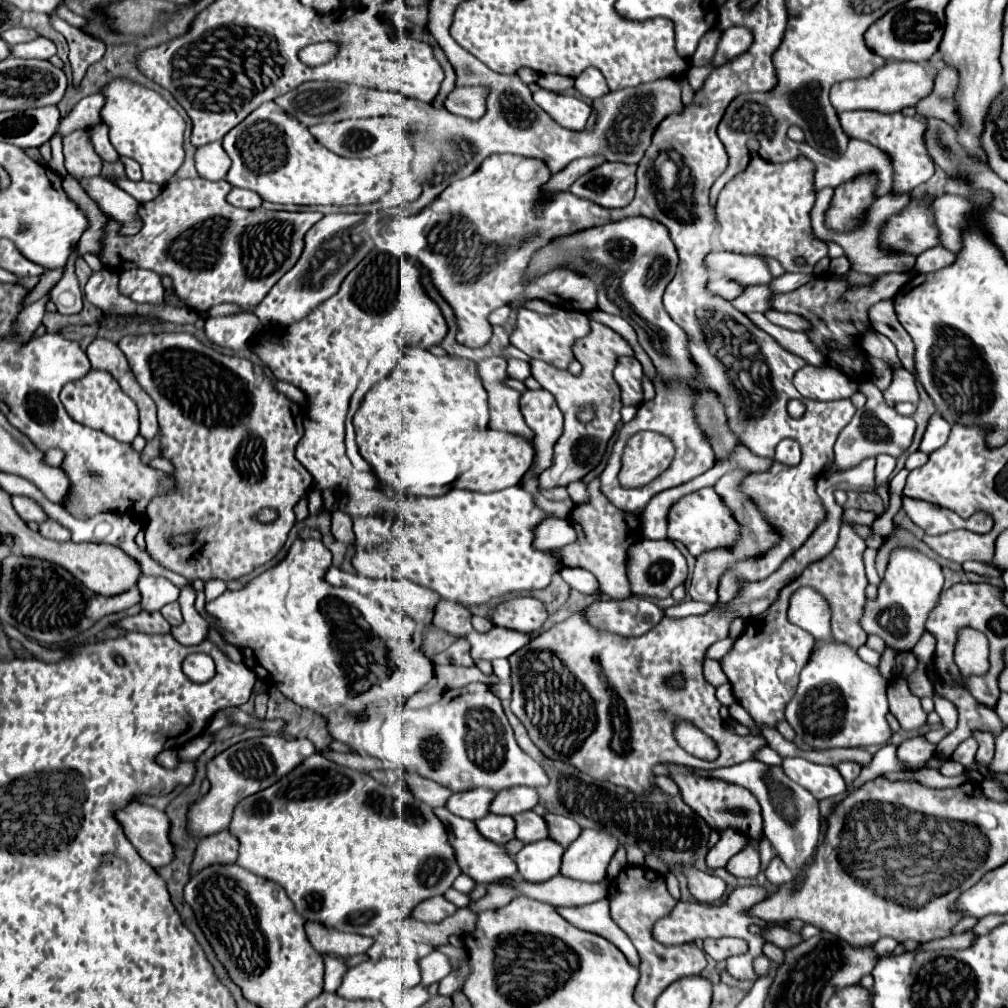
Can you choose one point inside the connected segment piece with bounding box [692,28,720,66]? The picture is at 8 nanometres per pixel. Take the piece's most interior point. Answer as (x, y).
(705, 51)

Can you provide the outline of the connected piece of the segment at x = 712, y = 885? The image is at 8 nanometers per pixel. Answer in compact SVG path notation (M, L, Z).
M680 868L688 878L688 886L692 896L702 904L716 904L726 894L726 882L710 872L700 872L694 868Z

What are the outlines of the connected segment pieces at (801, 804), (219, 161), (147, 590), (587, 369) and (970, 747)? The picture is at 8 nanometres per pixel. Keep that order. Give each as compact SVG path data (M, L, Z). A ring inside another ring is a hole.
M736 764L726 768L714 770L702 770L691 768L696 774L703 777L712 777L738 784L754 792L762 806L762 818L764 818L764 836L770 840L776 856L796 874L808 856L812 856L814 846L818 842L818 800L804 790L802 786L794 784L784 772L782 766L768 768L764 764Z
M222 142L204 144L196 150L196 170L208 180L222 180L230 170L230 158L222 148Z
M140 576L136 586L142 594L140 606L146 612L160 610L162 606L178 600L178 594L180 594L178 586L174 586L170 580L160 578L160 576Z
M590 322L590 326L592 326L590 334L580 338L574 344L574 356L578 358L578 362L582 362L580 376L572 376L568 370L556 370L550 364L532 360L532 374L536 376L540 386L556 398L556 404L564 414L564 434L558 438L554 446L552 466L540 474L540 480L538 480L540 488L566 486L568 482L580 480L584 474L588 474L604 456L606 444L612 438L614 428L620 422L622 402L620 402L618 384L612 378L612 370L616 366L616 358L630 356L632 348L620 334L616 334L608 326L600 322ZM586 406L594 410L594 418L584 424L578 420L578 410Z
M968 738L968 740L964 740L964 742L960 742L960 746L952 752L952 756L950 756L950 760L954 760L954 762L960 762L962 766L964 766L965 770L968 772L968 775L974 776L968 768L974 764L974 756L976 756L976 750L978 750L978 744L976 744L976 740L974 738Z

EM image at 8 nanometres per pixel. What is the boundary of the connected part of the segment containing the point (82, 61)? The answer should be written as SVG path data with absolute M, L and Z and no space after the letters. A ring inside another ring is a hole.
M50 14L50 22L52 22L52 28L58 30L60 34L64 34L64 38L68 40L68 46L70 46L70 64L72 64L72 70L74 70L74 76L78 80L74 80L74 84L80 84L80 80L84 78L84 72L88 66L96 64L102 56L104 56L104 44L96 38L90 38L86 36L84 32L80 32L78 28L70 26L68 22L60 20L58 16Z

